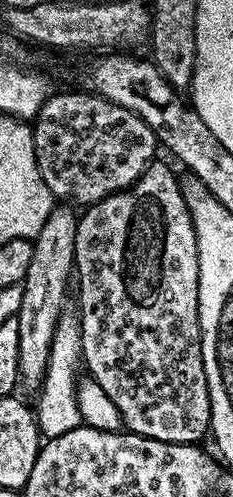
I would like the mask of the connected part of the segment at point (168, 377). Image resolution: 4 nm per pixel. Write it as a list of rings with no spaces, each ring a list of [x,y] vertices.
[[[161,159],[154,160],[148,165],[145,174],[129,189],[112,196],[94,205],[88,206],[77,218],[75,231],[75,291],[81,300],[79,324],[81,327],[81,356],[84,368],[89,368],[88,376],[103,387],[107,399],[119,407],[124,428],[131,433],[138,433],[141,437],[150,437],[160,441],[170,441],[176,445],[191,445],[200,442],[201,436],[208,434],[211,429],[211,403],[209,402],[209,388],[207,375],[203,367],[201,354],[201,325],[197,321],[199,307],[199,255],[197,254],[197,236],[193,220],[189,214],[187,203],[181,194],[181,181],[176,177]]]

